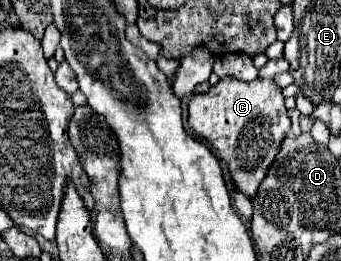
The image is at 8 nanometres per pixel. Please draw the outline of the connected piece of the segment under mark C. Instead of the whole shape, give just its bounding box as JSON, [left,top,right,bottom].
[187,77,291,199]

